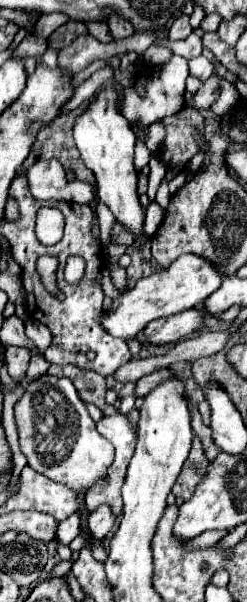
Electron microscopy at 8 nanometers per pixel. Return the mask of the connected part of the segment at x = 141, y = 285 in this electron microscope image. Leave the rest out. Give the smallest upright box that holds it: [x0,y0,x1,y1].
[103,253,225,339]

